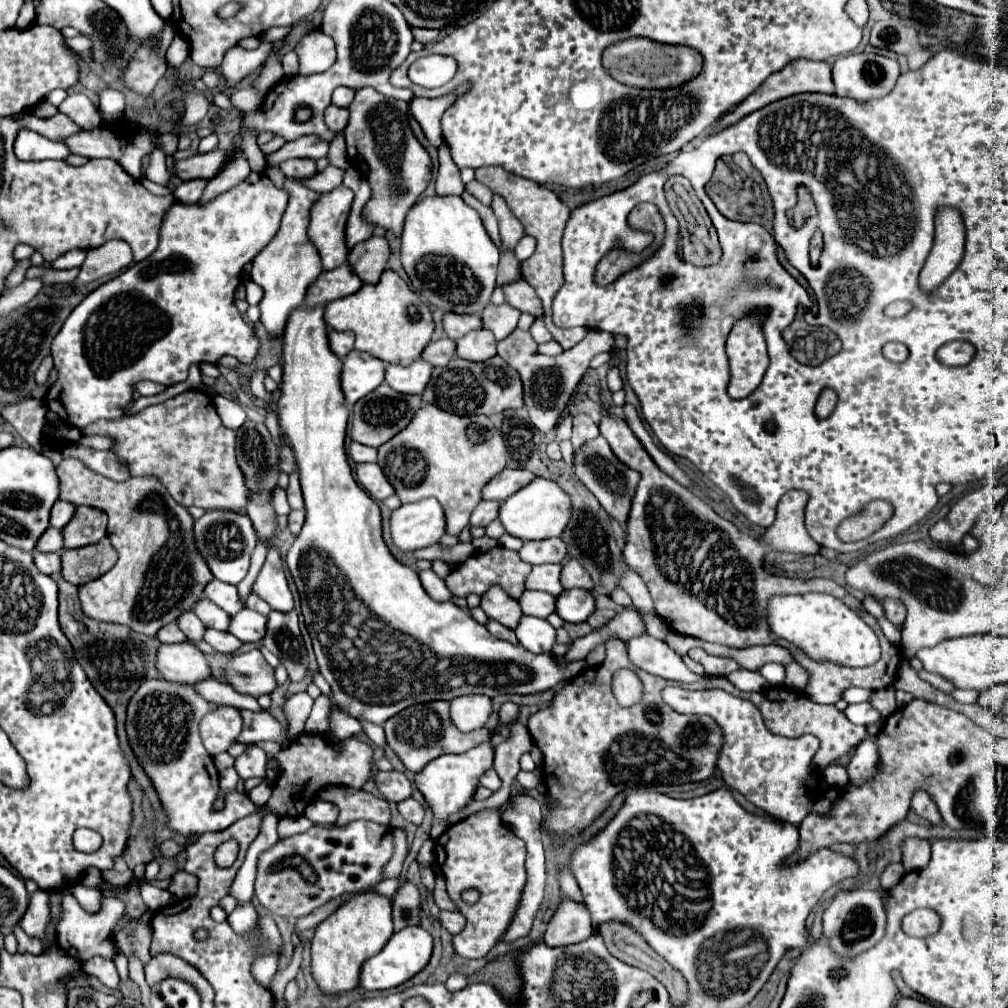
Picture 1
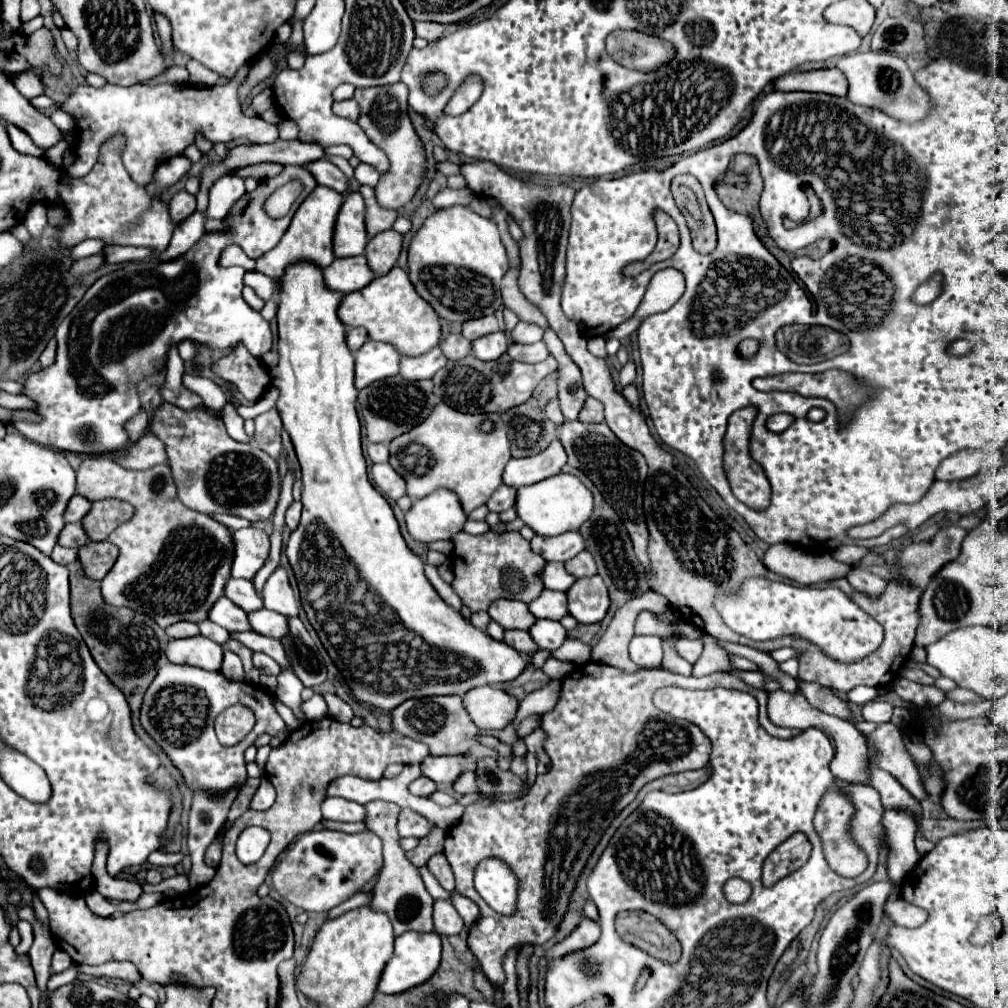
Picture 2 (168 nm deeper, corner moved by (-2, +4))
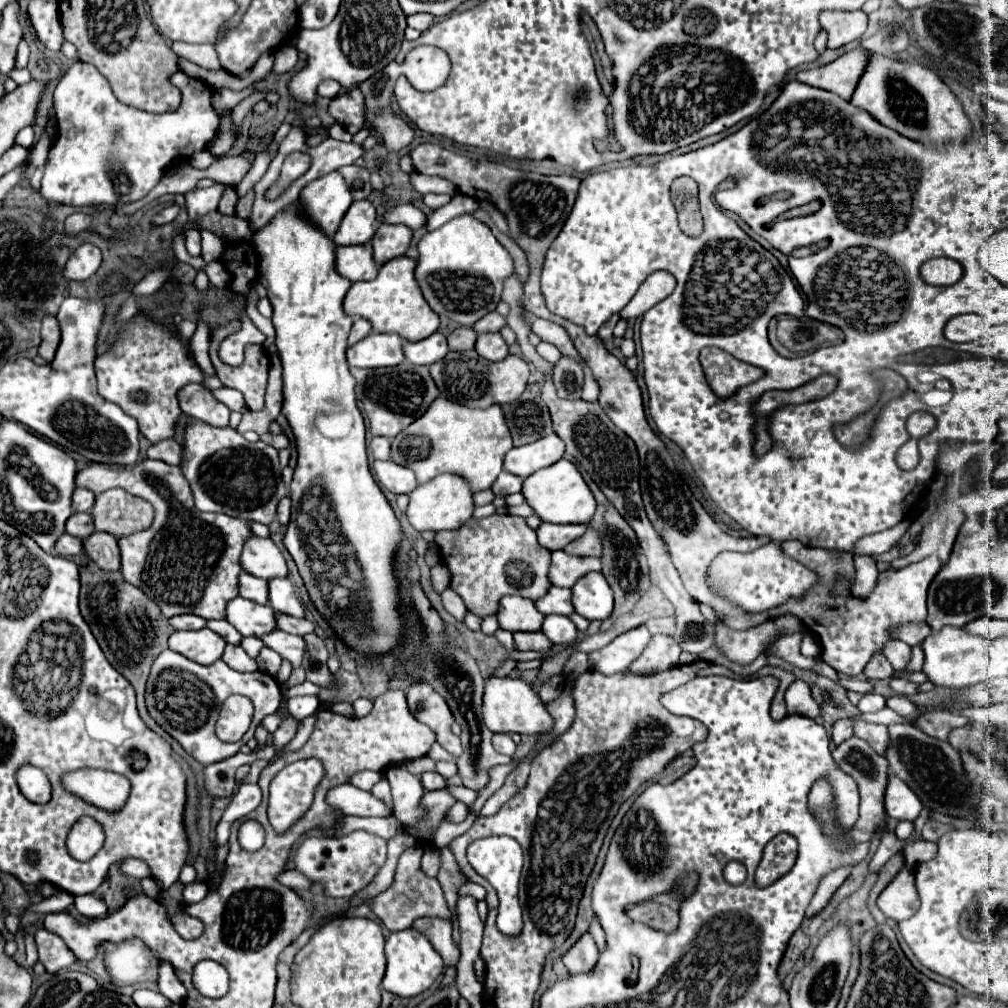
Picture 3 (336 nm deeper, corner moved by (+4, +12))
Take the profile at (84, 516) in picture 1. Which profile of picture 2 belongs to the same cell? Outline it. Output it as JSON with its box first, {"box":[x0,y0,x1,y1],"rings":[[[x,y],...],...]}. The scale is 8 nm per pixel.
{"box":[82,499,134,541],"rings":[[[120,499],[94,501],[92,509],[88,511],[88,517],[84,517],[82,521],[82,527],[90,541],[104,541],[120,523],[128,521],[132,513],[134,513],[132,505]]]}

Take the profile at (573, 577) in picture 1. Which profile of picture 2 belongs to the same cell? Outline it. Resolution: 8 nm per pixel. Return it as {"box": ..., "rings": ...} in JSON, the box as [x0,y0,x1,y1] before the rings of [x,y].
{"box":[564,551,596,579],"rings":[[[588,551],[578,553],[576,557],[572,557],[572,561],[566,561],[564,567],[568,569],[568,573],[572,573],[576,579],[580,577],[592,577],[596,575],[596,563],[592,559],[592,555]]]}

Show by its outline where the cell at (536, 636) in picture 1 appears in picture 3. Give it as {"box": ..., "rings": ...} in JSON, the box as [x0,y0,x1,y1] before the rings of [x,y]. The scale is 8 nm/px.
{"box":[542,617,578,645],"rings":[[[546,617],[542,625],[542,633],[552,641],[552,643],[562,643],[562,645],[572,645],[578,639],[578,629],[568,617]]]}

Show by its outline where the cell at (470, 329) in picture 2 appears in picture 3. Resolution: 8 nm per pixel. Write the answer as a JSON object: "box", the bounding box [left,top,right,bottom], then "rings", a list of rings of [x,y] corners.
{"box":[474,313,506,333],"rings":[[[488,313],[486,317],[482,317],[476,325],[474,331],[478,333],[498,333],[502,327],[506,327],[506,319],[500,313]]]}

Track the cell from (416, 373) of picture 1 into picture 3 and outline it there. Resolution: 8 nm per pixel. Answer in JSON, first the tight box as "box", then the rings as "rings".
{"box":[404,331,448,365],"rings":[[[436,331],[434,335],[430,335],[422,341],[404,343],[404,355],[414,365],[432,365],[436,361],[442,361],[446,357],[446,353],[448,353],[446,335],[440,331]]]}

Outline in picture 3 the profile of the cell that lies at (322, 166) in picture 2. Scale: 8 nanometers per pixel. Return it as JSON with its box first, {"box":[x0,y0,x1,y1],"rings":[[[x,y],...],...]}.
{"box":[338,165,372,199],"rings":[[[346,165],[342,169],[338,169],[346,183],[350,185],[350,191],[354,195],[354,199],[366,199],[372,193],[372,185],[370,185],[370,173],[366,167],[358,167],[358,165]]]}

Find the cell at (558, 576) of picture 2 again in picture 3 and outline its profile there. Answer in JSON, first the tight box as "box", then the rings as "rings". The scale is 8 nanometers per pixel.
{"box":[550,551,602,587],"rings":[[[554,551],[552,553],[552,565],[550,565],[550,581],[558,587],[574,587],[580,577],[584,577],[590,571],[602,569],[600,557],[574,557],[566,551]]]}

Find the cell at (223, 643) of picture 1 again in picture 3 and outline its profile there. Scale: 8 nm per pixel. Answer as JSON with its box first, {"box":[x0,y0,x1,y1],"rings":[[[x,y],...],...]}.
{"box":[262,631,306,667],"rings":[[[272,631],[268,635],[262,637],[264,645],[274,649],[276,653],[280,653],[282,659],[288,659],[292,663],[292,667],[298,667],[302,663],[302,657],[306,653],[306,641],[304,637],[298,635],[290,635],[284,631]]]}

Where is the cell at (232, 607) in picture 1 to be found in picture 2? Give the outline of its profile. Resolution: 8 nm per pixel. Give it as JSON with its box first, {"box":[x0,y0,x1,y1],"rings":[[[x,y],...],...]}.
{"box":[224,579,262,613],"rings":[[[228,579],[224,587],[224,595],[232,599],[246,613],[262,607],[262,597],[254,591],[252,581],[246,581],[246,579]]]}

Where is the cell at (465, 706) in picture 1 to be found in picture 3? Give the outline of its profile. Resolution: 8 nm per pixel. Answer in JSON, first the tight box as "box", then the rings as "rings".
{"box":[484,677,554,735],"rings":[[[490,677],[486,679],[484,689],[484,723],[492,733],[518,733],[518,735],[544,735],[552,729],[554,719],[546,711],[546,705],[540,701],[536,691],[530,683],[522,679],[498,679]]]}

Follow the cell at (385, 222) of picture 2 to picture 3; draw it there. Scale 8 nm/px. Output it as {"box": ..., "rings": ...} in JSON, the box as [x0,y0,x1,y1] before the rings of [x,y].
{"box":[386,205,426,229],"rings":[[[396,205],[386,213],[386,223],[404,223],[410,229],[426,227],[426,215],[414,205]]]}

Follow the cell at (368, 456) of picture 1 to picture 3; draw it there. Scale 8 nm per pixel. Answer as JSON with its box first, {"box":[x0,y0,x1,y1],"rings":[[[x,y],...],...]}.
{"box":[370,437,390,459],"rings":[[[374,437],[370,443],[374,459],[390,459],[390,443],[388,437]]]}

